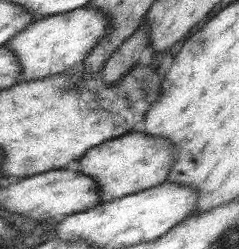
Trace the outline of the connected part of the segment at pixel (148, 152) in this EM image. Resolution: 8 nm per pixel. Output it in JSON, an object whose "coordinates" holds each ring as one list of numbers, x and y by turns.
{"coordinates":[[133,131,102,142,78,159,79,172,94,179,98,186,101,203,161,185,170,173,173,161,173,147,165,137,153,137]]}

